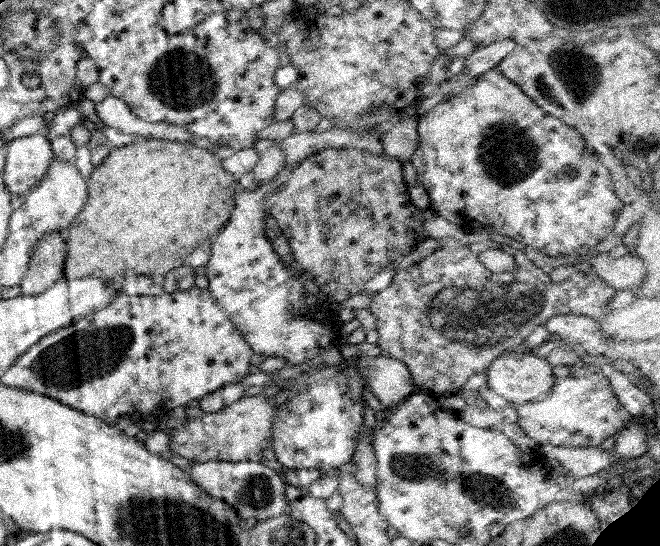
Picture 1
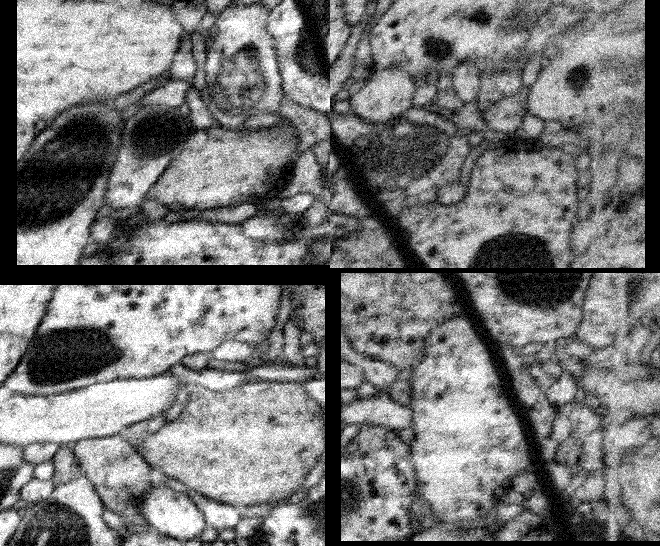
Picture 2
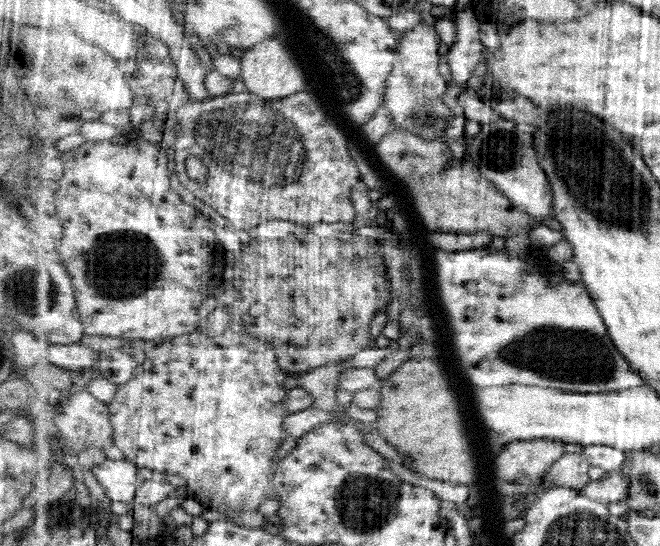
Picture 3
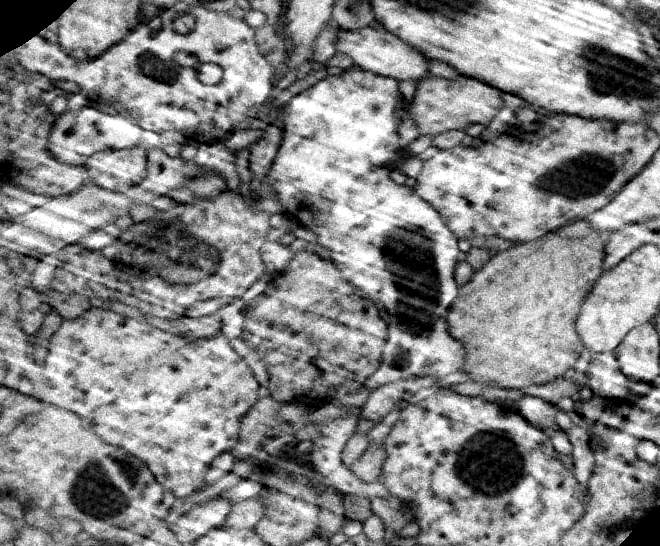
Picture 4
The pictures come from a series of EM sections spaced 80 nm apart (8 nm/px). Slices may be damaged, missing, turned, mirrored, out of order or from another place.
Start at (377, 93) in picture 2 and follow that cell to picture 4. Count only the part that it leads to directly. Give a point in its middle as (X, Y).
(124, 171)

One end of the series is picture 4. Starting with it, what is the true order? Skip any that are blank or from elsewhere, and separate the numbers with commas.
4, 1, 3, 2

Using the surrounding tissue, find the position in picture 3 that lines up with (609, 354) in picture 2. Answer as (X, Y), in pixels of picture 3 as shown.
(52, 350)

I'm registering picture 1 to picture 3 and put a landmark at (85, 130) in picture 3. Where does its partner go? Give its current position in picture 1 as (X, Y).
(622, 233)

